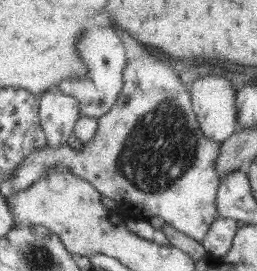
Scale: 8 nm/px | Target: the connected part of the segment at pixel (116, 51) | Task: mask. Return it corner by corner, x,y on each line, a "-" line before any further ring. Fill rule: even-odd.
110,27
110,33
88,33
80,39
80,57
88,65
84,79
67,79
58,89
67,96
76,97
81,103
81,118
84,116
102,118
115,105
124,87
124,67
126,67
126,47
122,35
116,27

